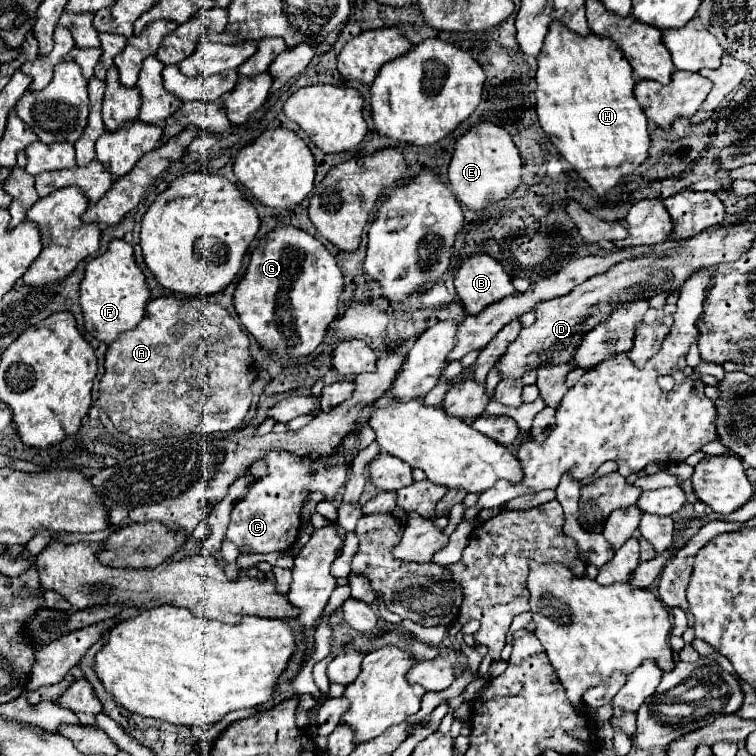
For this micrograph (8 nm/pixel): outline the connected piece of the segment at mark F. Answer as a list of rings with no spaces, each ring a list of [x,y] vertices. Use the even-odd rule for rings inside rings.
[[[111,240],[109,250],[87,264],[85,278],[79,286],[79,306],[83,310],[85,330],[99,342],[111,344],[141,322],[147,302],[149,290],[143,272],[135,264],[133,246],[125,240]]]

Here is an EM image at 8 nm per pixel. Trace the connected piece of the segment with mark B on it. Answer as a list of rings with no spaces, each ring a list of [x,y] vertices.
[[[485,254],[463,260],[455,276],[455,290],[471,316],[477,316],[489,304],[499,302],[505,296],[517,294],[503,266]]]

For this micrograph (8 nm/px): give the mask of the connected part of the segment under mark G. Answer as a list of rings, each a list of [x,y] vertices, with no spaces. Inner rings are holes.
[[[285,226],[269,232],[251,254],[249,268],[235,290],[235,310],[259,346],[277,356],[309,356],[323,342],[329,324],[339,314],[343,274],[321,240]]]

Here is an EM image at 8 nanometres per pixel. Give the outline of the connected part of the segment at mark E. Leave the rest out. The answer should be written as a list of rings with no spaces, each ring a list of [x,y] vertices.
[[[479,122],[457,140],[447,176],[457,200],[471,212],[483,212],[489,204],[511,196],[523,182],[521,156],[507,130],[491,122]]]

